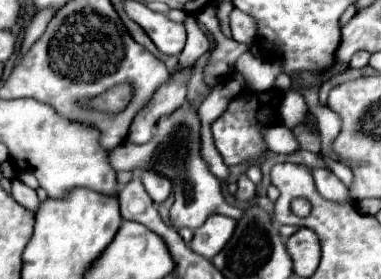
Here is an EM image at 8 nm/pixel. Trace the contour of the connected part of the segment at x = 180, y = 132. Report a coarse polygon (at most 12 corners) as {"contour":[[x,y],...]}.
{"contour":[[187,104],[145,144],[111,152],[117,172],[153,170],[173,184],[175,228],[211,214],[236,220],[201,158],[201,120]]}

